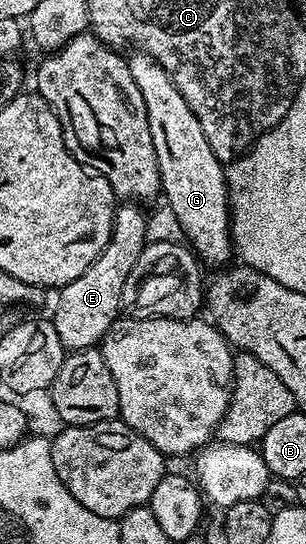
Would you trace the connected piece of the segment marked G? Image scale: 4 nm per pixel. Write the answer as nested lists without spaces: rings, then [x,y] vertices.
[[[135,51],[127,57],[127,66],[133,75],[133,83],[141,90],[141,99],[145,99],[145,111],[149,115],[149,132],[153,135],[153,151],[157,151],[157,167],[163,184],[161,193],[167,196],[167,205],[184,233],[186,244],[204,266],[223,267],[232,260],[231,244],[231,209],[227,206],[227,176],[224,162],[213,155],[213,147],[209,147],[209,139],[205,139],[205,131],[201,131],[201,123],[197,123],[197,115],[189,111],[189,103],[181,99],[181,91],[173,83],[173,79],[147,53]]]

